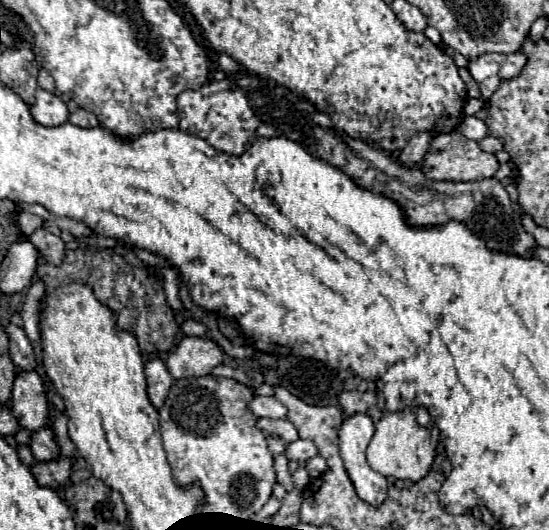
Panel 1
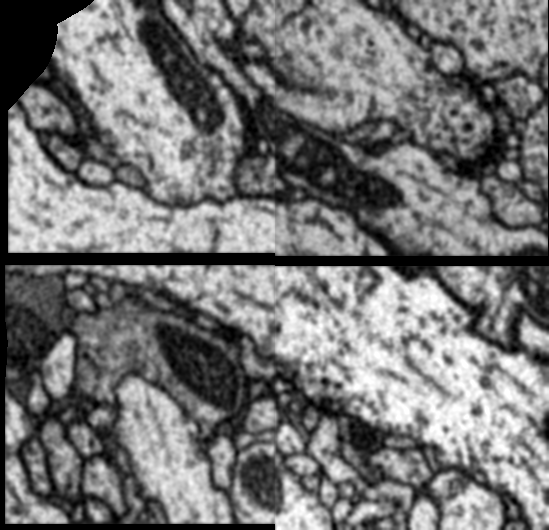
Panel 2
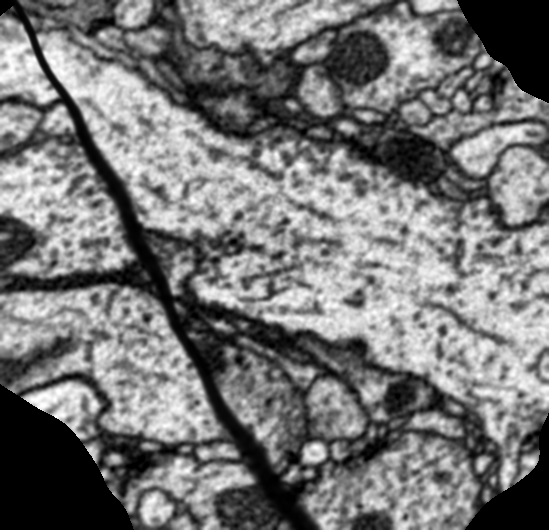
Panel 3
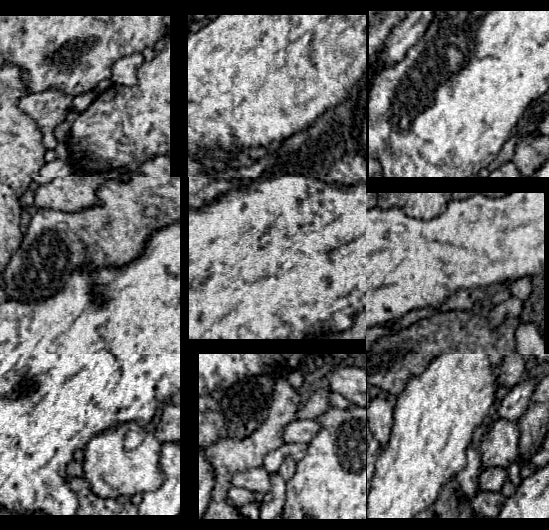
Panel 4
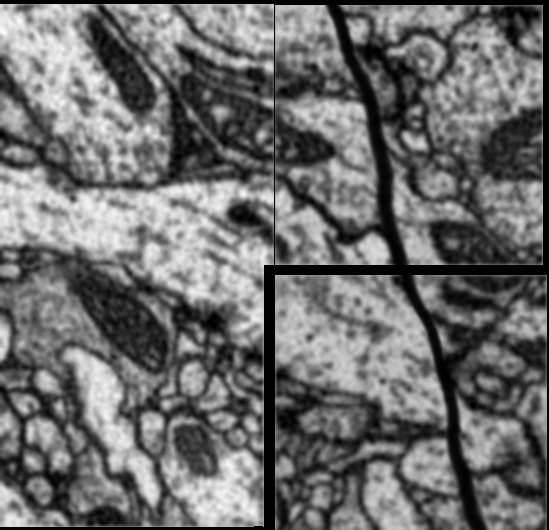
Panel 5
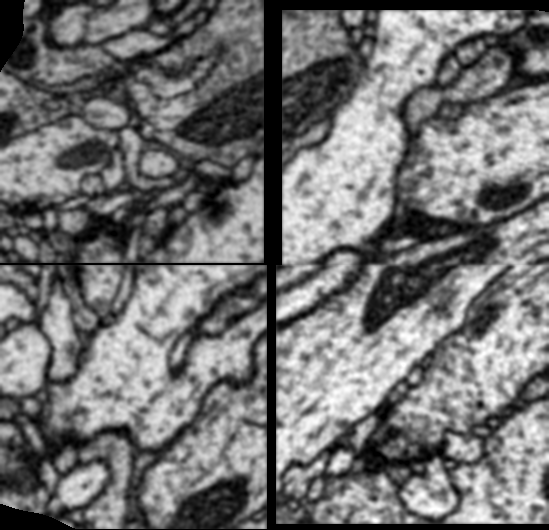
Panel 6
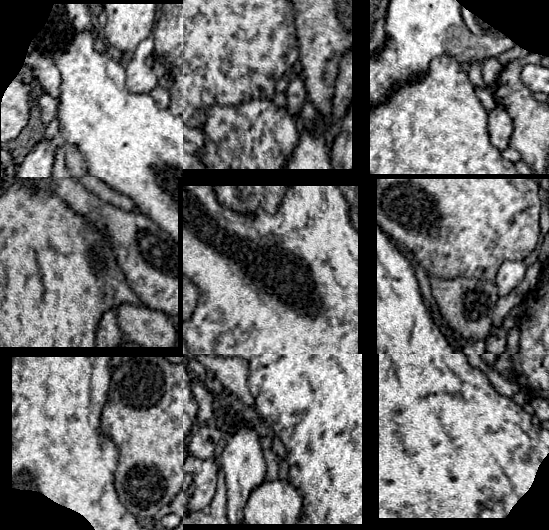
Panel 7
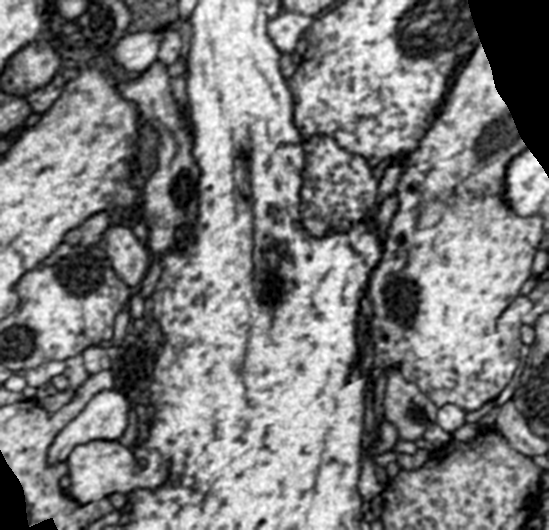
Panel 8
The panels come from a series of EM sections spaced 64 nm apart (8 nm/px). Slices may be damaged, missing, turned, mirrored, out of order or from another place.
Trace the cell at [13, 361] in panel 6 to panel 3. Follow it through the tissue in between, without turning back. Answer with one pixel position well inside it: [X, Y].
[521, 185]

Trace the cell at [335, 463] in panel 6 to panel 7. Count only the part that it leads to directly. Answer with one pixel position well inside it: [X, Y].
[510, 275]

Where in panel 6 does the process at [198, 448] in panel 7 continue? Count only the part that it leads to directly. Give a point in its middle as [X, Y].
[113, 175]

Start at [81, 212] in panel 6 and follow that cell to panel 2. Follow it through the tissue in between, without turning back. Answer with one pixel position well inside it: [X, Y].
[344, 508]

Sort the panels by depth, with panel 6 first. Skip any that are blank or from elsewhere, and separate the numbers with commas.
6, 5, 2, 4, 1, 3, 8, 7

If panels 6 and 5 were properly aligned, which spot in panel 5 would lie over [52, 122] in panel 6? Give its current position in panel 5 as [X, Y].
[170, 489]

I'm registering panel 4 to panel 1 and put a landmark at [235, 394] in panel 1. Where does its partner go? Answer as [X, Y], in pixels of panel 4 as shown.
[319, 418]

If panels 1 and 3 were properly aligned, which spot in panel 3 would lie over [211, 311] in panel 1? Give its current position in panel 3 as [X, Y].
[296, 133]

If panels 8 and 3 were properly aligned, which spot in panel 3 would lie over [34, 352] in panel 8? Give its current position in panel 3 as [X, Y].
[448, 58]

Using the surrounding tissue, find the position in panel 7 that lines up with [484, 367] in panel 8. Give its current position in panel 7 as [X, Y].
[509, 209]

